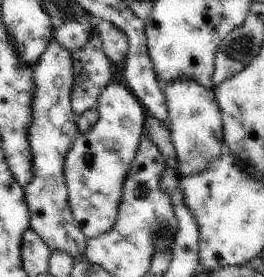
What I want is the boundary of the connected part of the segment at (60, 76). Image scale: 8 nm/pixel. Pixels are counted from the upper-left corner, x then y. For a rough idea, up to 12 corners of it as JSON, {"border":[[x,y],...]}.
{"border":[[51,38],[32,73],[30,228],[53,254],[88,239],[65,156],[81,134],[72,52]]}

